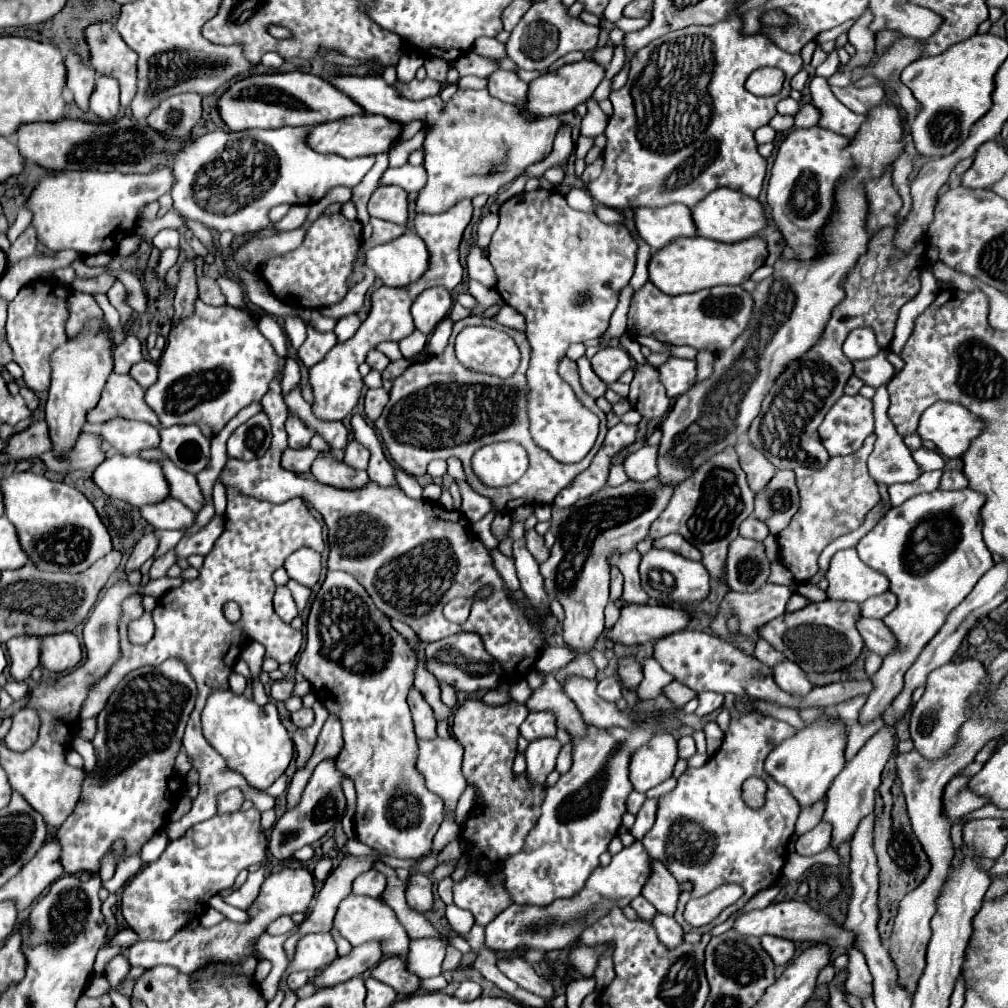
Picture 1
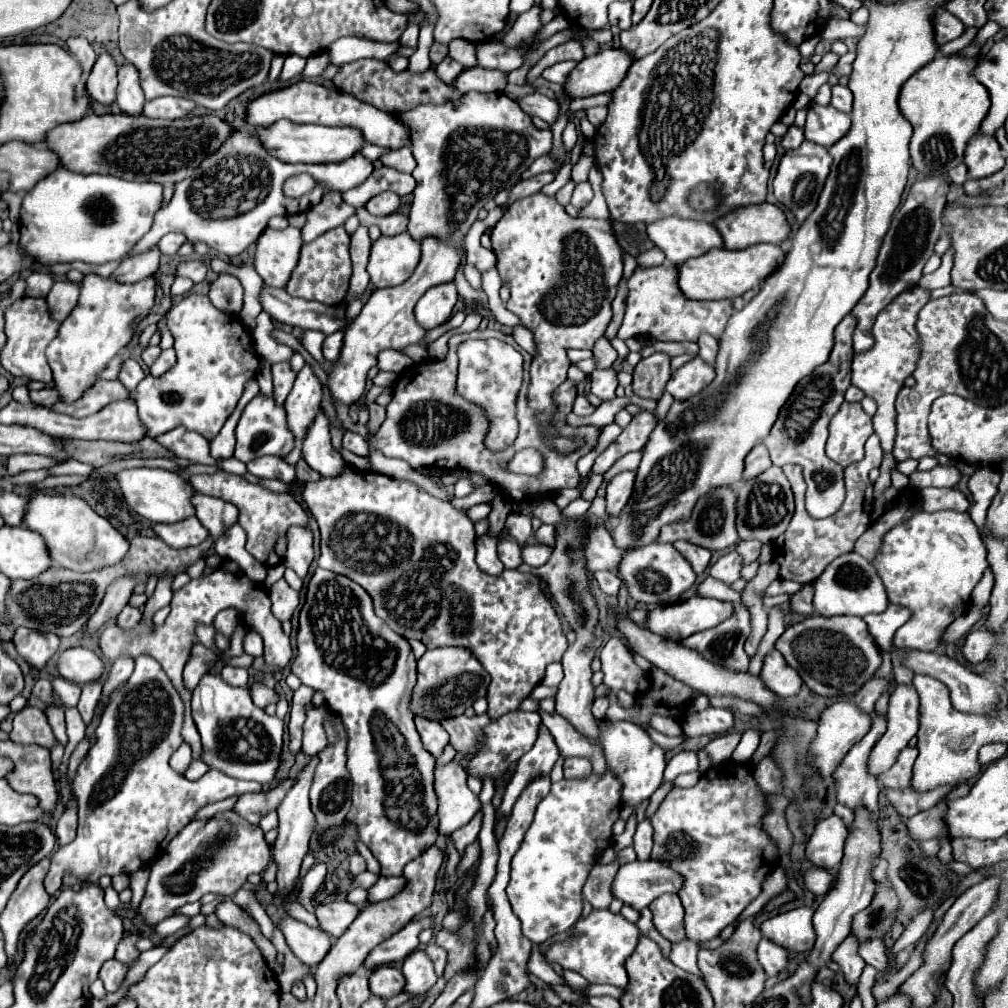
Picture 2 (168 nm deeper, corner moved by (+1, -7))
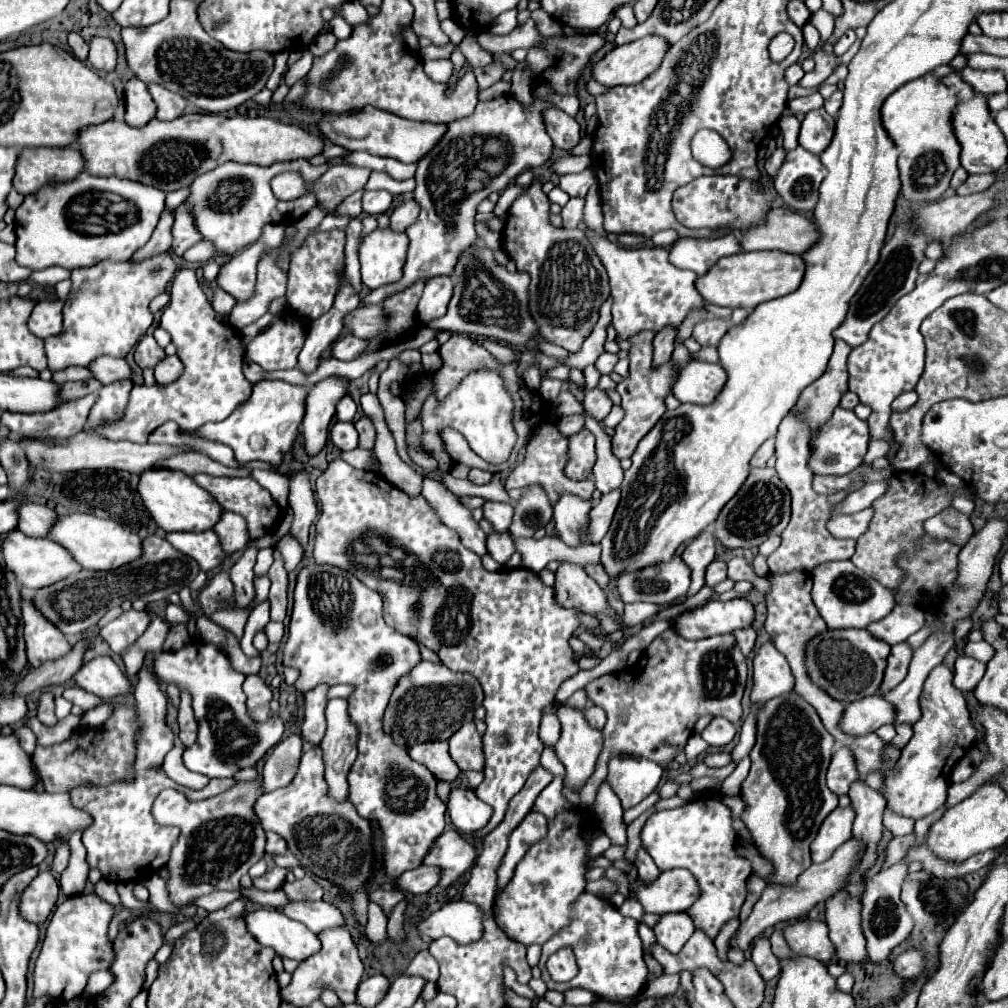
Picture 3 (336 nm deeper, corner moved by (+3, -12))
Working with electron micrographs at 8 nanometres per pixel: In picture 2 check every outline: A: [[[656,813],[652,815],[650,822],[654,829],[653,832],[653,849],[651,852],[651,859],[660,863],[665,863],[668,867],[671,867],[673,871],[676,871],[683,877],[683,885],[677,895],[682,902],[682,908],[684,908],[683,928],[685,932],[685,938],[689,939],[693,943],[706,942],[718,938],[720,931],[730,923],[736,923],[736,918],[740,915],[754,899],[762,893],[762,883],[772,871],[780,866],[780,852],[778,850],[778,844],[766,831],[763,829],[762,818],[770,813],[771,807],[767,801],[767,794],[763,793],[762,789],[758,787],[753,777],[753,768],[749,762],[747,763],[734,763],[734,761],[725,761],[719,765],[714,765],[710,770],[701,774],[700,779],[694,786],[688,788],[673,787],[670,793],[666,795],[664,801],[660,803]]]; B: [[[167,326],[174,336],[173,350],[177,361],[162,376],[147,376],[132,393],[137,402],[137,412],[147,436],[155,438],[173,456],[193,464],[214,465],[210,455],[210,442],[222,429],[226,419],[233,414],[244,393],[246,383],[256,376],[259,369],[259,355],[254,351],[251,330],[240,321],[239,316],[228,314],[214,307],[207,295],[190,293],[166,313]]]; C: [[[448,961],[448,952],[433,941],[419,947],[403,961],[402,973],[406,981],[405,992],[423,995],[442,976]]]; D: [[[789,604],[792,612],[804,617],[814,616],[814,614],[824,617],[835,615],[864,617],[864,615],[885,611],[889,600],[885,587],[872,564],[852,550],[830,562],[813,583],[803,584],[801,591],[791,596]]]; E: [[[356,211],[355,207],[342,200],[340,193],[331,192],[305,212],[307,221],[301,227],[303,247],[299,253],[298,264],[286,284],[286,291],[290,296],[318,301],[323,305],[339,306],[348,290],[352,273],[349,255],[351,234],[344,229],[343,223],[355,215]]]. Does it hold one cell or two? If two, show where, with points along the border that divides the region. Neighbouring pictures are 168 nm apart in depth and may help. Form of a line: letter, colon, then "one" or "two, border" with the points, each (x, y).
A: one
B: two, border (155, 438), (175, 426), (182, 425), (187, 429), (195, 430), (202, 434), (208, 440)
C: two, border (424, 947), (423, 949), (431, 960), (437, 976)
D: two, border (813, 583), (812, 605), (815, 613)
E: two, border (342, 225), (329, 228), (311, 241), (303, 244)

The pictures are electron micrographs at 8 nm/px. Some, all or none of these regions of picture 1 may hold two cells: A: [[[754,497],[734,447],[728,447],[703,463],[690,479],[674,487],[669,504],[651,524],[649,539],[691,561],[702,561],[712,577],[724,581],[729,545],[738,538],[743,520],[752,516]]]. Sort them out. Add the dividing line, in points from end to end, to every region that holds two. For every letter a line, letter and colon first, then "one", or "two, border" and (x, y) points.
A: two, border (654, 542), (662, 535), (678, 533), (696, 547), (700, 552), (702, 560)

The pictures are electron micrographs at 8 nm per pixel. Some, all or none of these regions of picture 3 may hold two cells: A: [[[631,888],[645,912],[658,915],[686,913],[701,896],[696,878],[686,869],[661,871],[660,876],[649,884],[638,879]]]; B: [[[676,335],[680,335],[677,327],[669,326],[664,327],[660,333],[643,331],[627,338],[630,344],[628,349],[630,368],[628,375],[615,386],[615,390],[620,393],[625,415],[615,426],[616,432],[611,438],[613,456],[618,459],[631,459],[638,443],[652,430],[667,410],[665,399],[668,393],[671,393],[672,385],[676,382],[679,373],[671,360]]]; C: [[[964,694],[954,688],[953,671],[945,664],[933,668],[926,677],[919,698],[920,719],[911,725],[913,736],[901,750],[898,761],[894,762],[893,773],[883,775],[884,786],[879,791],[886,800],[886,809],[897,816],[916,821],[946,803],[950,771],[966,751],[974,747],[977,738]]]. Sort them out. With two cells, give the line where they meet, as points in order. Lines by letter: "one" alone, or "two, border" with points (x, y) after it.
A: one
B: two, border (656, 333), (652, 339), (652, 360), (656, 364), (670, 360)
C: one

